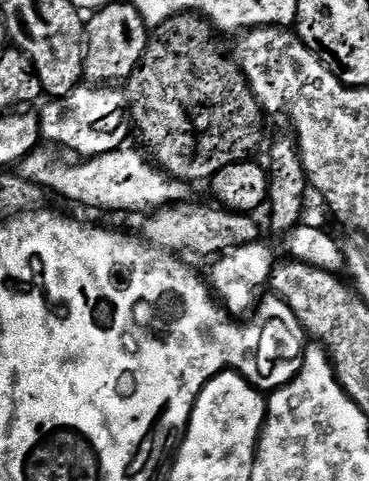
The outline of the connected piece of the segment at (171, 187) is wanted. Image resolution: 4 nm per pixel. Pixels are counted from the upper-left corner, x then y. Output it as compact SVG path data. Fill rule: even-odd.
M39 149L24 157L20 164L20 174L47 192L55 191L74 203L83 203L86 207L103 207L106 211L145 212L147 209L181 203L187 198L187 184L183 180L167 175L161 166L155 165L138 151L106 151L83 163L69 163L57 155L57 150L54 151Z

